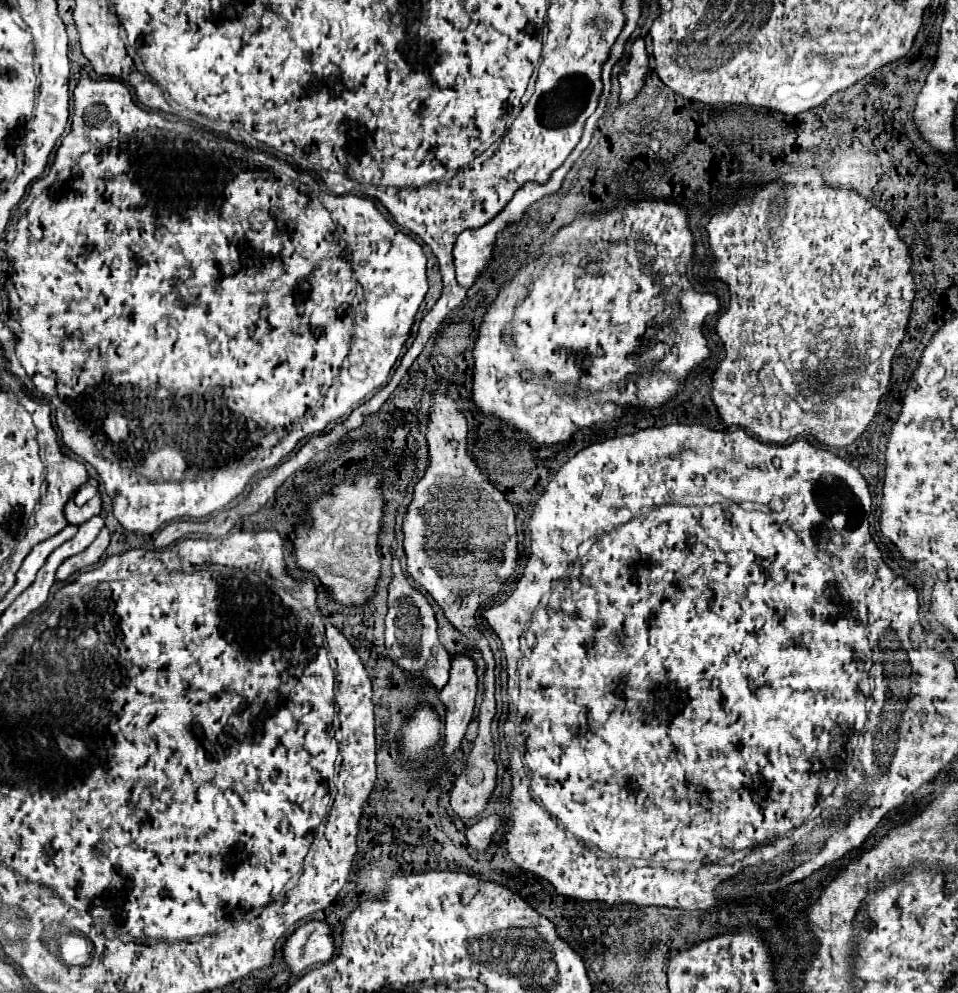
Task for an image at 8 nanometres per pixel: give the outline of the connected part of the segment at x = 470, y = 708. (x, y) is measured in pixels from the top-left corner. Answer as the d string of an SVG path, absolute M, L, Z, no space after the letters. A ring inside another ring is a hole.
M454 654L450 680L440 692L440 700L446 706L446 728L442 750L446 758L460 748L466 726L474 714L474 700L478 690L476 662L466 654Z

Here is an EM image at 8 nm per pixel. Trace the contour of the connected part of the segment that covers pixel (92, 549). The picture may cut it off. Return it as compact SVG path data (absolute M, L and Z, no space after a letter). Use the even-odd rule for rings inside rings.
M104 526L104 528L100 530L100 534L96 536L96 540L94 540L84 552L74 554L74 556L66 558L66 560L60 564L60 568L58 568L58 572L56 572L56 580L70 580L74 572L96 564L96 562L102 558L104 550L108 548L108 542L110 542L110 534L108 534L108 528Z

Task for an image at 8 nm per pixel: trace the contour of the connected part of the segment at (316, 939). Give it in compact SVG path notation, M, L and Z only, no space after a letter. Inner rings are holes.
M310 920L286 940L282 950L290 972L302 974L312 964L324 964L334 956L332 928L322 920Z

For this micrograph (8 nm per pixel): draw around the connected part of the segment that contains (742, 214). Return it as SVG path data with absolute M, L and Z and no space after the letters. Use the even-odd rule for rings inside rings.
M796 168L796 170L790 170L788 174L784 174L782 178L778 178L776 182L772 182L772 184L761 184L761 188L759 186L754 192L747 192L736 196L736 204L734 204L732 210L712 216L710 224L706 226L706 230L708 230L708 236L710 236L710 248L712 248L712 252L716 256L716 262L714 262L714 266L710 270L700 268L698 276L720 278L730 288L730 306L720 316L720 320L716 322L716 332L718 332L720 340L724 342L726 358L718 364L718 368L716 368L716 372L712 376L712 382L714 382L714 386L712 386L712 400L714 400L714 404L716 404L722 420L728 426L738 424L738 426L750 430L754 436L762 438L764 442L778 442L778 444L782 444L782 442L792 442L792 440L808 434L808 436L814 436L818 442L826 444L830 448L842 448L842 446L852 444L864 432L864 428L870 424L872 418L874 418L878 404L880 403L880 396L883 396L888 390L892 359L896 348L900 346L900 342L904 338L904 332L906 332L906 326L908 326L910 304L912 304L914 290L916 290L914 282L912 282L912 274L910 274L910 260L912 258L908 256L906 244L898 238L896 228L890 224L888 214L880 212L870 200L860 198L850 184L834 184L834 186L826 188L826 184L824 184L824 180L822 180L822 176L820 176L818 170L814 170L814 168L812 170ZM830 355L833 355L835 358L841 358L841 371L858 371L856 374L844 374L852 384L844 386L842 394L840 394L840 388L834 384L836 376L820 378L820 376L816 376L815 374L818 365L829 359Z

